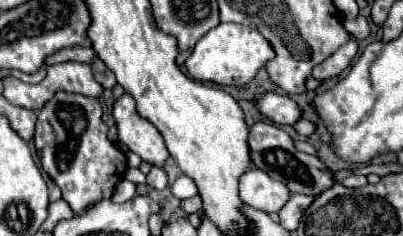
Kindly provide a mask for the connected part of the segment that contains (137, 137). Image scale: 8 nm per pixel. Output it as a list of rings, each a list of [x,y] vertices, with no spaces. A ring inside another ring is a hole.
[[[125,93],[115,101],[113,117],[119,129],[119,141],[125,143],[133,153],[137,153],[143,161],[163,167],[169,159],[169,151],[163,143],[161,133],[143,117],[139,117],[135,109],[135,99]]]

